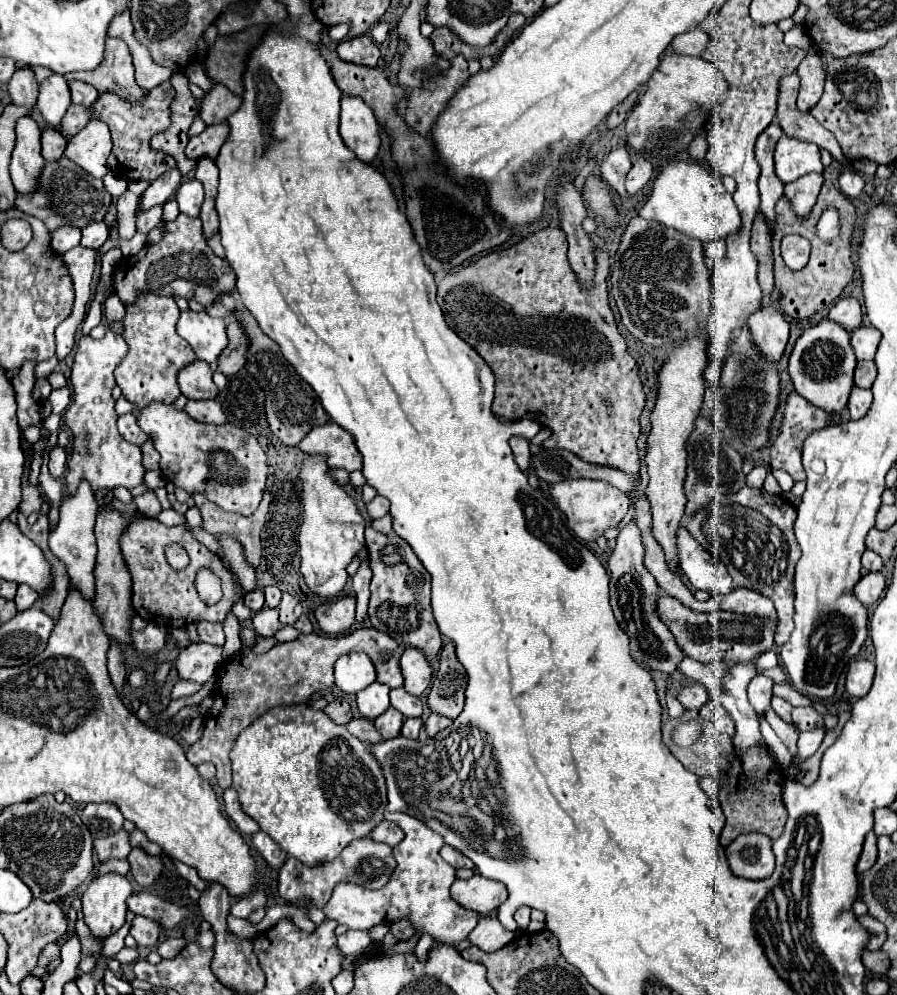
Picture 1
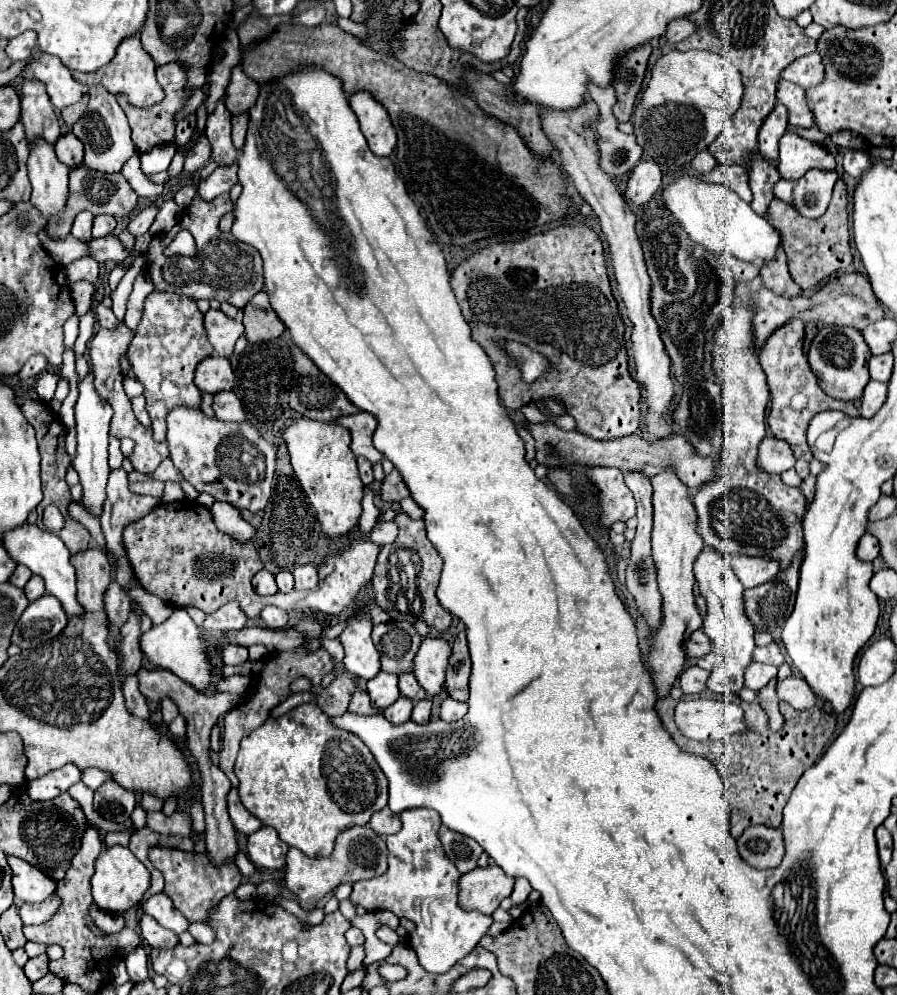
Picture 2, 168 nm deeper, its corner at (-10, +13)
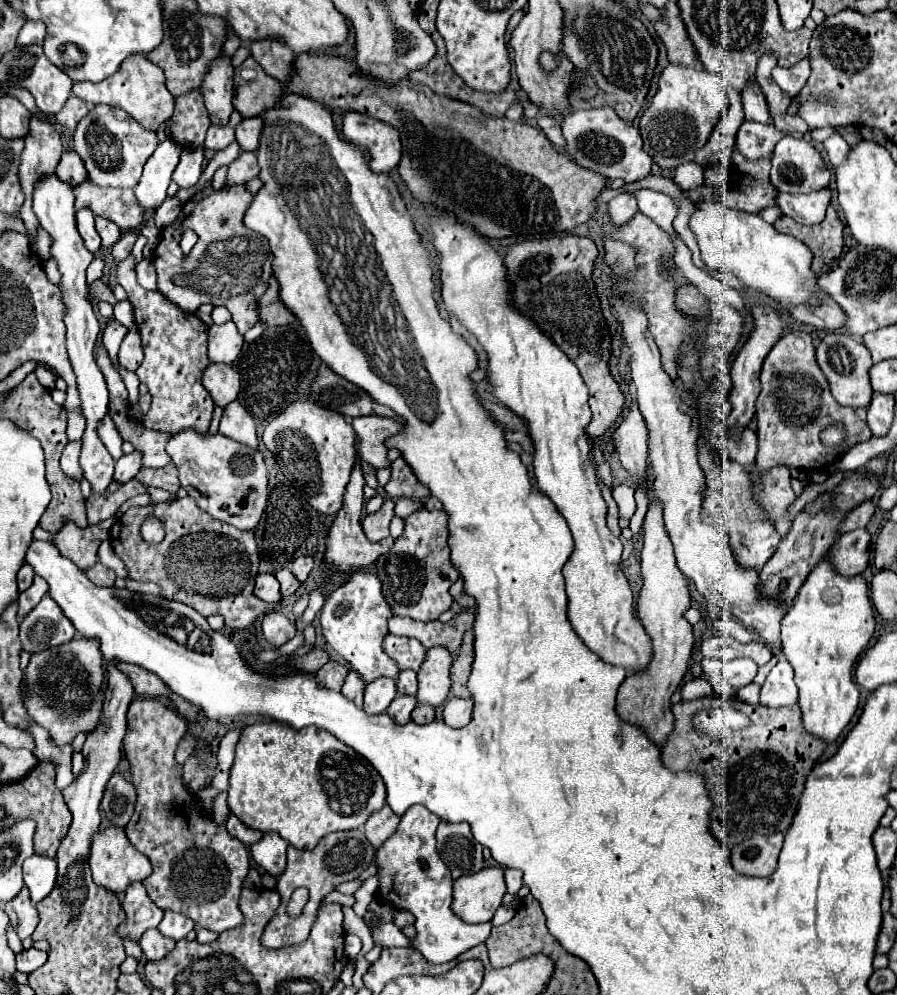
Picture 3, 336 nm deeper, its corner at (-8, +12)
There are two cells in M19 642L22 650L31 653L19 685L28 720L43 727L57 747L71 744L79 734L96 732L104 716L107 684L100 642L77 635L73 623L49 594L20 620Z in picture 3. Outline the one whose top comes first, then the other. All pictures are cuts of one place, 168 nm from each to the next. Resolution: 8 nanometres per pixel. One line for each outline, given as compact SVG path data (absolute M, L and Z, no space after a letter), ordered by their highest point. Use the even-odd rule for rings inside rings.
M49 594L19 624L21 648L31 654L57 647L76 636L73 623Z
M77 635L62 645L30 656L20 680L22 706L28 720L43 727L57 747L71 744L79 734L96 732L102 724L107 684L100 642Z

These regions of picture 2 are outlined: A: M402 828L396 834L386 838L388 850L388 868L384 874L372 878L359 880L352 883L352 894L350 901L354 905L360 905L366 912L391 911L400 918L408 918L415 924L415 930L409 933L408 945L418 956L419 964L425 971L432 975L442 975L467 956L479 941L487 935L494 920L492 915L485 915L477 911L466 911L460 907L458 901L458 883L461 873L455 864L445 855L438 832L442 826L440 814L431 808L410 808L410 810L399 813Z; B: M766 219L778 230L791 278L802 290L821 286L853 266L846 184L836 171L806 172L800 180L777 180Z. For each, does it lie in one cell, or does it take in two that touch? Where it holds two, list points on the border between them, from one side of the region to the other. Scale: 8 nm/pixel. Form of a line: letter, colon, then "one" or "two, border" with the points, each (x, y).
A: one
B: two, border (839, 179), (834, 183), (826, 209), (816, 218), (805, 217), (789, 203), (774, 199)

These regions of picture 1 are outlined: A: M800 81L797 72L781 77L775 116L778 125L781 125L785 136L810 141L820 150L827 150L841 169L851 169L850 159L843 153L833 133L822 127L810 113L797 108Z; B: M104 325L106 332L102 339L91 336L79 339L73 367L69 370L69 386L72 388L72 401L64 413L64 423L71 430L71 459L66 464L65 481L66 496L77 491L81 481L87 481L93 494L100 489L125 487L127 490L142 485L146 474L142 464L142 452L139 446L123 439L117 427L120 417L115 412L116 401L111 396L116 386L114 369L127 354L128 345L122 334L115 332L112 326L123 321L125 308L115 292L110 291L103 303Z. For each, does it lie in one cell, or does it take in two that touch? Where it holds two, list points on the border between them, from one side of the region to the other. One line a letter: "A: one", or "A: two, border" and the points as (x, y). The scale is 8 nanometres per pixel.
A: one
B: one

